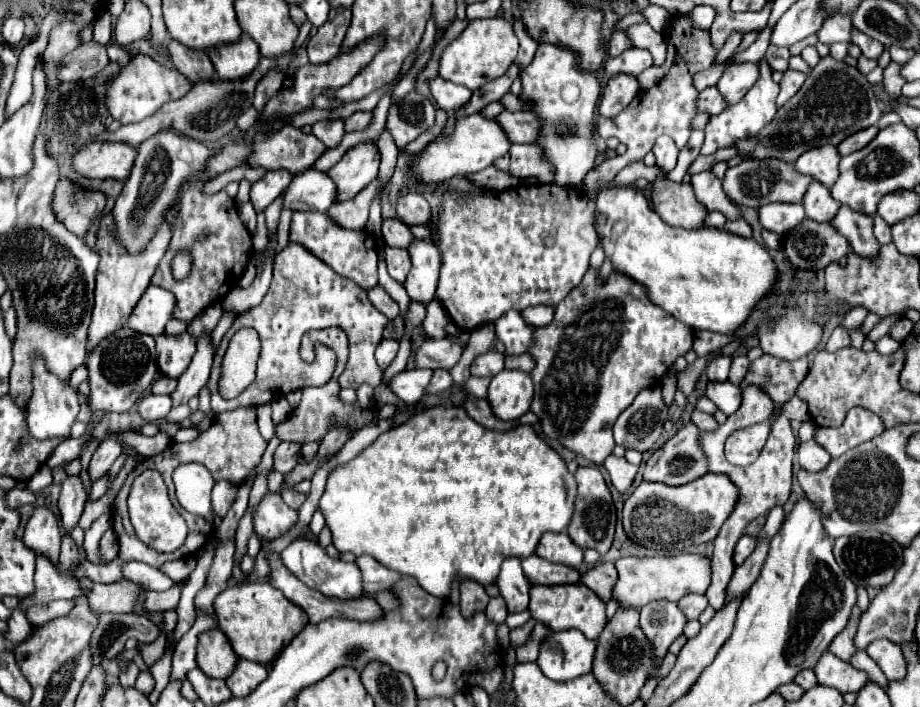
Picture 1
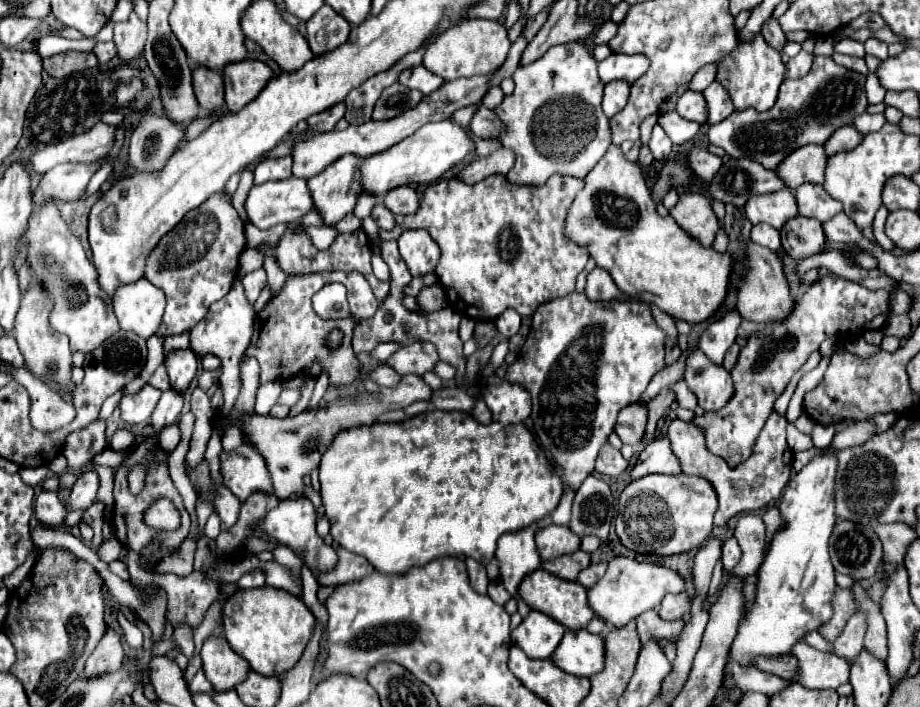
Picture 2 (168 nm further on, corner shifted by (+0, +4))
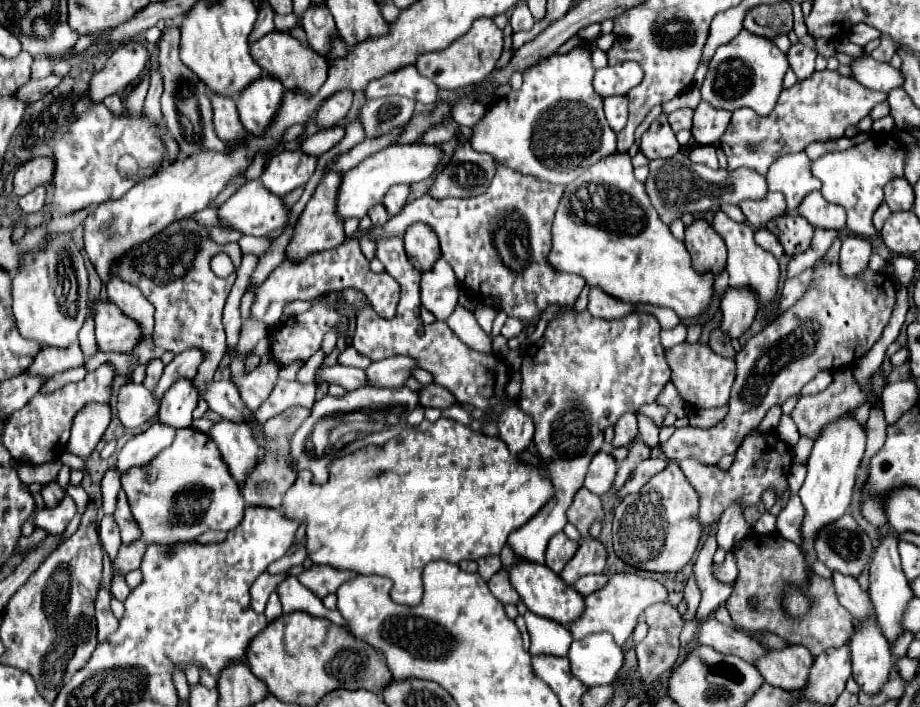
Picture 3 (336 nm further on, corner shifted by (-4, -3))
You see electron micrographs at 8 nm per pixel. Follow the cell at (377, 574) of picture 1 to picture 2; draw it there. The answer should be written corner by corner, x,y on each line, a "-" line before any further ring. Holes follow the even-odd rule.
336,548
336,554
338,554
338,564
328,572
318,572
316,582
320,586
346,584
346,582
360,580
374,572
374,568
362,556
356,556
344,548

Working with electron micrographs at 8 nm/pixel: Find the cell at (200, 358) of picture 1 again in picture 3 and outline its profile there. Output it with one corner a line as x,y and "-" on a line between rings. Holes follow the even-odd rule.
156,421
148,431
132,437
118,455
118,471
126,471
134,465
146,465
152,457
156,457
162,449
172,443
176,437
176,427
162,427
160,421

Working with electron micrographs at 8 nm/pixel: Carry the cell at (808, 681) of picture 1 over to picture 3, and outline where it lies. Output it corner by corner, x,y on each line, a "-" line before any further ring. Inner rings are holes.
714,617
706,619
700,625
698,639
700,639
700,643
710,645
724,655
736,655
736,657
740,657
752,665
756,665
756,661
764,653
764,647
760,643
756,643
754,639
750,639
744,633
734,631
732,627
718,623

